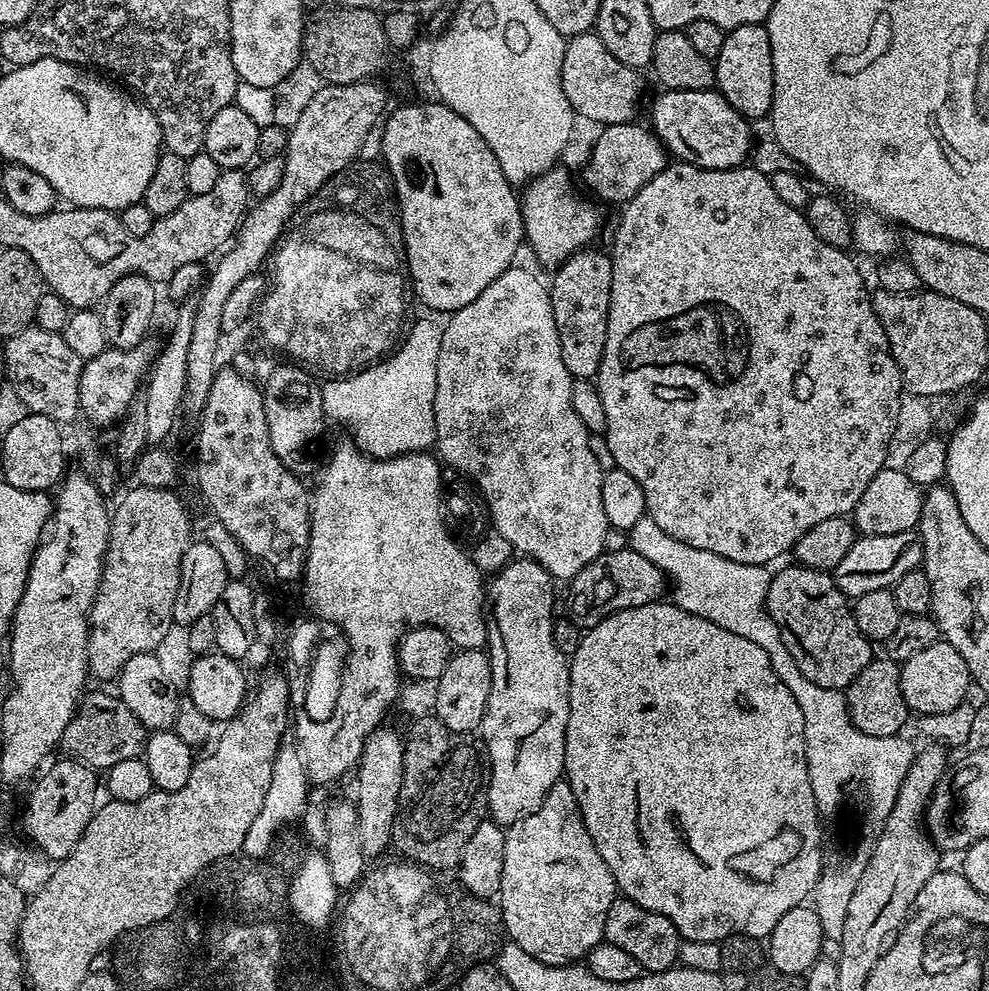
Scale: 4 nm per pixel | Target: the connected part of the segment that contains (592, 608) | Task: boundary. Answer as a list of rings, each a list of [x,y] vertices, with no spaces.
[[[621,546],[611,552],[605,550],[594,562],[590,562],[567,585],[567,615],[582,630],[587,630],[602,622],[610,614],[630,610],[634,606],[657,603],[666,592],[666,577],[650,558],[642,558],[633,548]]]

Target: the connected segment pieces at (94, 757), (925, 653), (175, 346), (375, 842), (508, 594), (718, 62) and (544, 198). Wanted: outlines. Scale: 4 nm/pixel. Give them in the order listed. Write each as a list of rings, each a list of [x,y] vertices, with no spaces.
[[[89,691],[76,709],[76,717],[66,726],[62,748],[71,759],[79,760],[93,770],[107,770],[126,758],[137,758],[143,753],[144,744],[150,735],[130,714],[130,710],[115,695]]]
[[[943,638],[903,661],[900,664],[900,681],[902,698],[906,698],[908,711],[917,717],[953,710],[969,699],[968,688],[973,687],[972,675],[966,662],[962,662],[962,654],[958,654],[958,650],[954,650],[954,646],[947,644]]]
[[[184,302],[179,308],[180,313],[172,324],[172,333],[169,334],[168,341],[159,349],[147,373],[146,387],[142,392],[142,407],[146,410],[146,434],[149,441],[156,446],[165,443],[164,439],[171,434],[172,427],[176,424],[176,415],[181,415],[182,412],[183,390],[187,380],[187,354],[190,338],[193,337],[196,304]]]
[[[389,726],[381,727],[369,736],[355,769],[354,792],[360,798],[360,835],[364,837],[364,848],[368,852],[379,852],[388,839],[393,805],[400,793],[402,770],[404,769],[404,740]]]
[[[513,558],[491,577],[486,588],[486,651],[492,664],[492,685],[479,731],[484,732],[482,744],[486,749],[489,770],[486,812],[501,826],[534,814],[534,810],[542,806],[542,798],[550,794],[550,786],[557,784],[565,775],[566,726],[570,718],[570,660],[556,645],[552,616],[556,608],[555,587],[552,575],[537,560]]]
[[[764,24],[738,26],[725,35],[722,54],[714,61],[715,87],[724,95],[726,102],[734,106],[749,121],[759,116],[767,117],[772,111],[774,98],[774,62],[770,54],[770,34]]]
[[[563,166],[543,172],[523,189],[520,208],[524,223],[524,240],[527,247],[532,247],[537,262],[545,264],[549,270],[559,268],[575,252],[587,249],[591,245],[588,243],[600,232],[597,201],[587,195],[584,196],[576,193],[576,188]]]

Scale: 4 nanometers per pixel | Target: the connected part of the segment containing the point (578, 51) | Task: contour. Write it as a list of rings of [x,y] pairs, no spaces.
[[[595,31],[583,32],[565,43],[562,90],[566,90],[566,98],[570,98],[570,106],[581,121],[593,120],[596,126],[633,123],[644,96],[644,80],[640,76],[643,75],[637,69],[618,62]]]

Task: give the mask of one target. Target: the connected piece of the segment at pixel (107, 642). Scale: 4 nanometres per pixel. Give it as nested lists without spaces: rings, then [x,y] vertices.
[[[172,488],[132,489],[120,500],[120,505],[111,513],[112,529],[108,539],[108,552],[104,555],[104,569],[96,597],[92,603],[92,612],[88,616],[88,670],[100,680],[115,681],[122,666],[134,658],[134,654],[155,653],[156,647],[174,628],[172,615],[176,591],[180,585],[182,554],[186,554],[188,545],[194,539],[192,520],[188,517],[188,508],[182,497]]]

